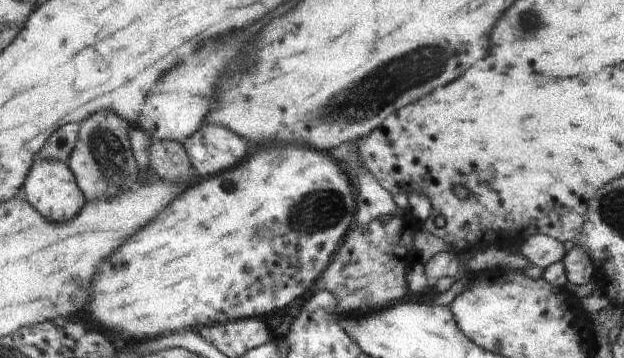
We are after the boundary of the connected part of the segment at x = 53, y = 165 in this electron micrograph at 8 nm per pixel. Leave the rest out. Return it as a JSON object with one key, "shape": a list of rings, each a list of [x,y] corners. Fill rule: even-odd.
{"shape":[[[39,156],[30,172],[24,190],[27,194],[27,200],[43,216],[58,223],[66,223],[74,216],[79,215],[84,208],[84,193],[76,183],[74,172],[65,164],[65,161],[43,159]]]}

